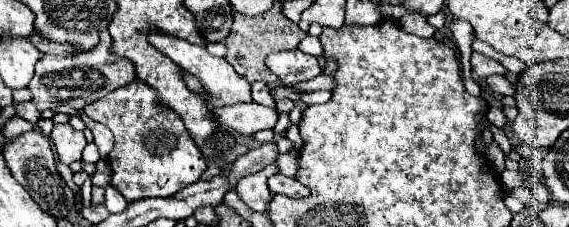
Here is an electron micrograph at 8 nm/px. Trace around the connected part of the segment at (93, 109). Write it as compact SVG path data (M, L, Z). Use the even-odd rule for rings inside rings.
M138 79L86 105L84 113L94 121L104 123L114 133L116 143L108 155L112 187L118 189L128 203L152 197L172 197L186 185L196 183L208 167L180 115L170 107L160 105L158 93Z

